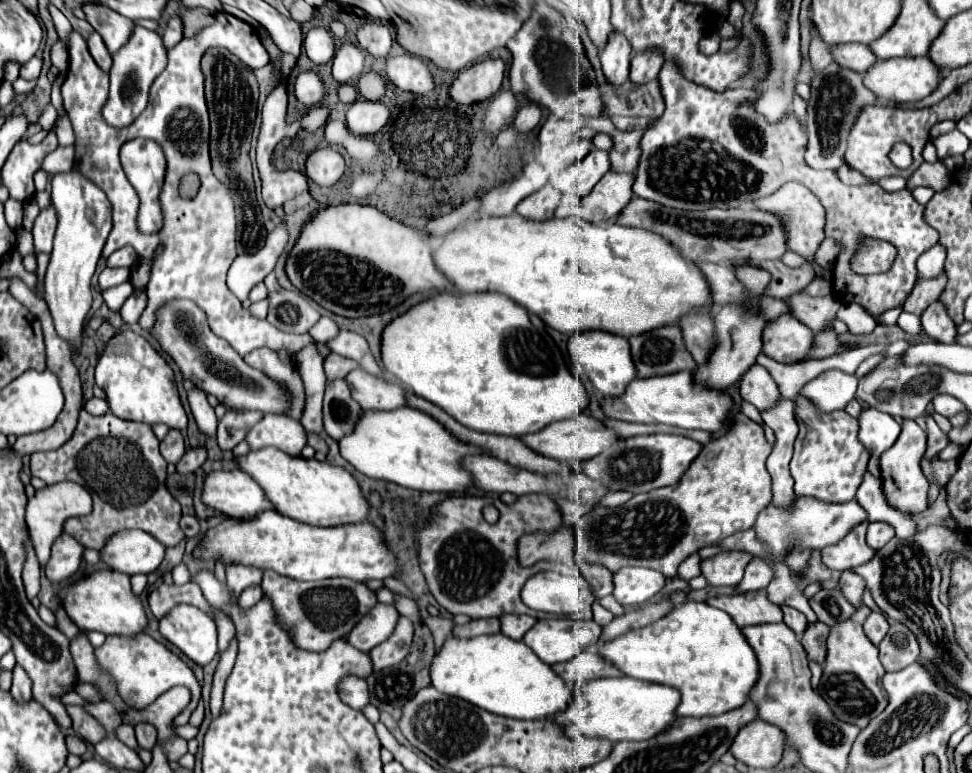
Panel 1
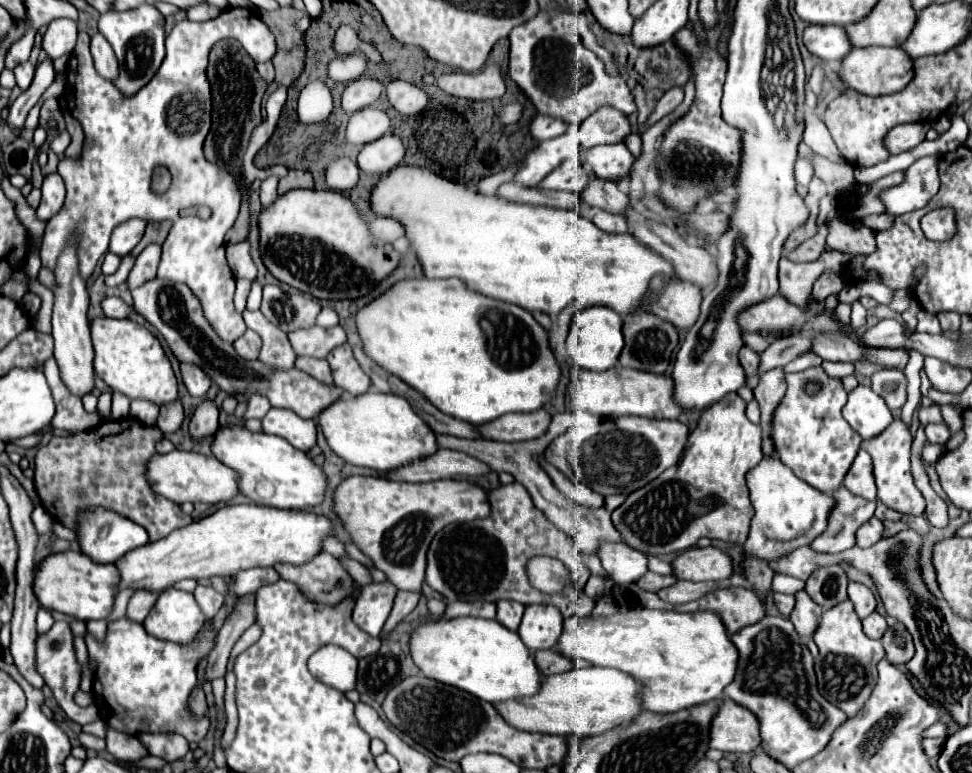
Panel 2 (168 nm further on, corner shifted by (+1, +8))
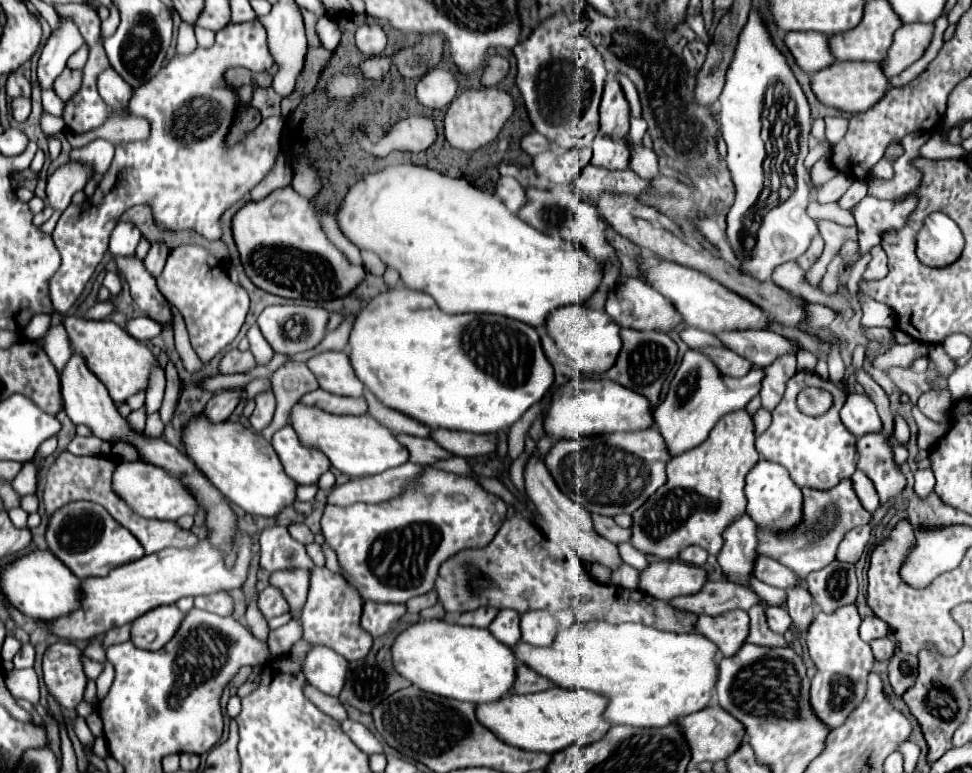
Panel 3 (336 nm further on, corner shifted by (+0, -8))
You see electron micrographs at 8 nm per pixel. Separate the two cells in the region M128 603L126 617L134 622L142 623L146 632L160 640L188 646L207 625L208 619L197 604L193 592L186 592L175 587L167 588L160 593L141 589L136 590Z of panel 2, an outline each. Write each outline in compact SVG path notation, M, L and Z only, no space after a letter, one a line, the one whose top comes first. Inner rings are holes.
M170 587L160 592L142 624L155 638L188 646L207 625L207 620L193 592Z
M136 590L128 602L126 617L134 620L134 622L144 622L151 609L153 609L154 603L157 603L158 596L160 596L160 593L155 591Z

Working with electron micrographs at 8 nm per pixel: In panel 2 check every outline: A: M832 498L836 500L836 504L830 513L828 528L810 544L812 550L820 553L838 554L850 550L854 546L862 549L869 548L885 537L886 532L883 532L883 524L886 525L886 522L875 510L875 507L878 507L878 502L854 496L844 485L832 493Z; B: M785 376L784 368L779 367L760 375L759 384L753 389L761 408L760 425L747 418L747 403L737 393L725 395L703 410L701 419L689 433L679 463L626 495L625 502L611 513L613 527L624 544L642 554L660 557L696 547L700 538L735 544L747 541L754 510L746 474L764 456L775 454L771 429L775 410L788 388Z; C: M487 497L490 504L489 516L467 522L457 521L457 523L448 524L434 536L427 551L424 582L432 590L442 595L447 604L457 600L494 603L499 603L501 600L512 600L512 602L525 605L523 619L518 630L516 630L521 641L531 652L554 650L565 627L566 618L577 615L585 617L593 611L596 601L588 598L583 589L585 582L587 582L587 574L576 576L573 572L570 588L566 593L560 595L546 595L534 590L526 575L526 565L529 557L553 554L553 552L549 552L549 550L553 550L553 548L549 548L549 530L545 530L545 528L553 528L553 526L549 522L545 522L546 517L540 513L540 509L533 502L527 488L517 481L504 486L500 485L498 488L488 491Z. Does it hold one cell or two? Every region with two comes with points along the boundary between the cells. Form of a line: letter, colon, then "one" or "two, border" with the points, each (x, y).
A: two, border (876, 514), (869, 517), (856, 530), (856, 545)
B: two, border (760, 425), (760, 449), (764, 455)
C: two, border (526, 607), (531, 603), (539, 602), (554, 605), (565, 618)

